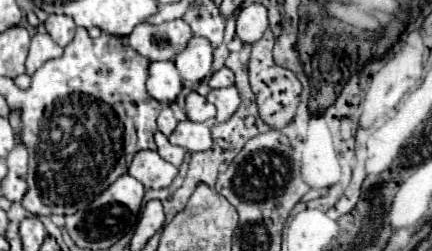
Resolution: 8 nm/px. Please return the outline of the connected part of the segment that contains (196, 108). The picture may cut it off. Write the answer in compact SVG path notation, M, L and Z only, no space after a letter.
M190 93L186 97L186 115L190 121L204 123L216 115L216 107L212 103L208 103L206 97L202 97L198 93Z

